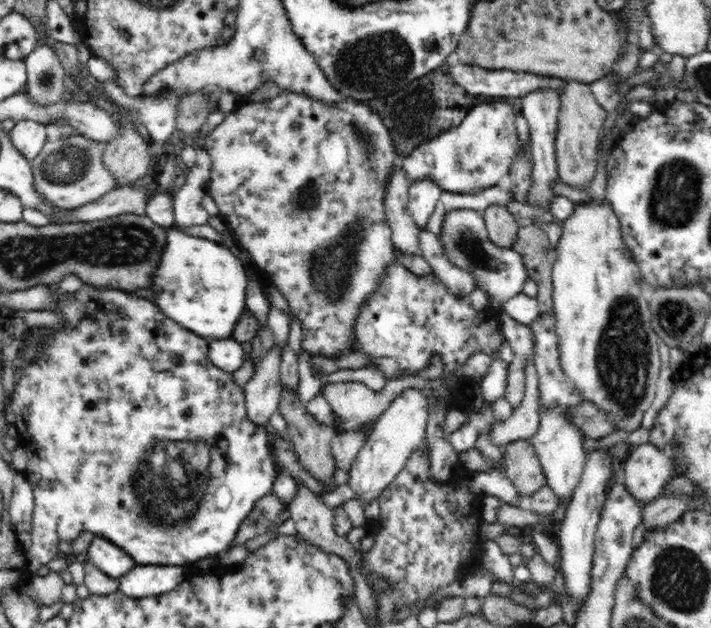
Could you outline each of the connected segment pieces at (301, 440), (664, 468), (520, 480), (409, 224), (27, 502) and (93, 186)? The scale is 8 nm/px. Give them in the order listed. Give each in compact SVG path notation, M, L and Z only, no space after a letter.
M282 384L282 392L280 396L280 406L278 406L278 413L285 420L287 426L286 436L290 439L290 442L295 448L298 458L304 465L304 469L308 473L312 473L312 476L316 477L318 481L325 482L323 493L333 490L336 486L329 486L329 480L333 475L334 469L336 468L334 457L330 452L330 446L332 438L334 438L338 430L336 427L330 427L324 425L324 423L318 422L314 419L307 410L305 404L300 401L299 393L290 391L286 385Z
M654 443L639 444L632 449L624 467L624 485L632 497L646 504L662 495L678 463Z
M526 439L504 446L504 467L520 496L530 496L547 484L538 455Z
M394 166L388 178L384 210L388 217L395 248L406 256L421 256L422 249L420 249L418 234L422 228L415 223L408 210L409 185L404 175Z
M17 472L9 506L10 520L16 533L31 532L35 500L32 487L23 472Z
M76 134L59 141L46 141L34 160L33 187L41 198L54 208L75 209L97 201L101 196L118 188L117 180L103 163L103 145Z

